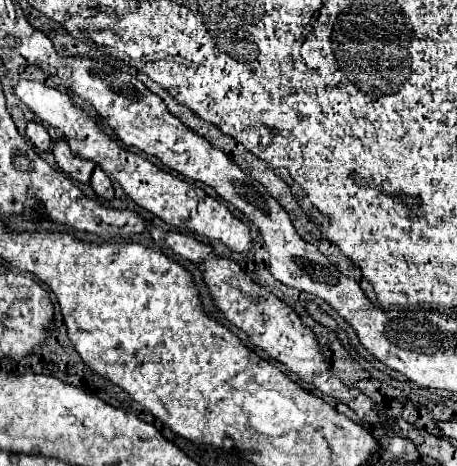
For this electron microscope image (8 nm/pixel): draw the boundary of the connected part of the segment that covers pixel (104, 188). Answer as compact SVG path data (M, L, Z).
M95 169L91 175L91 187L95 189L95 193L103 199L113 199L113 183L111 179L105 175L103 169Z

